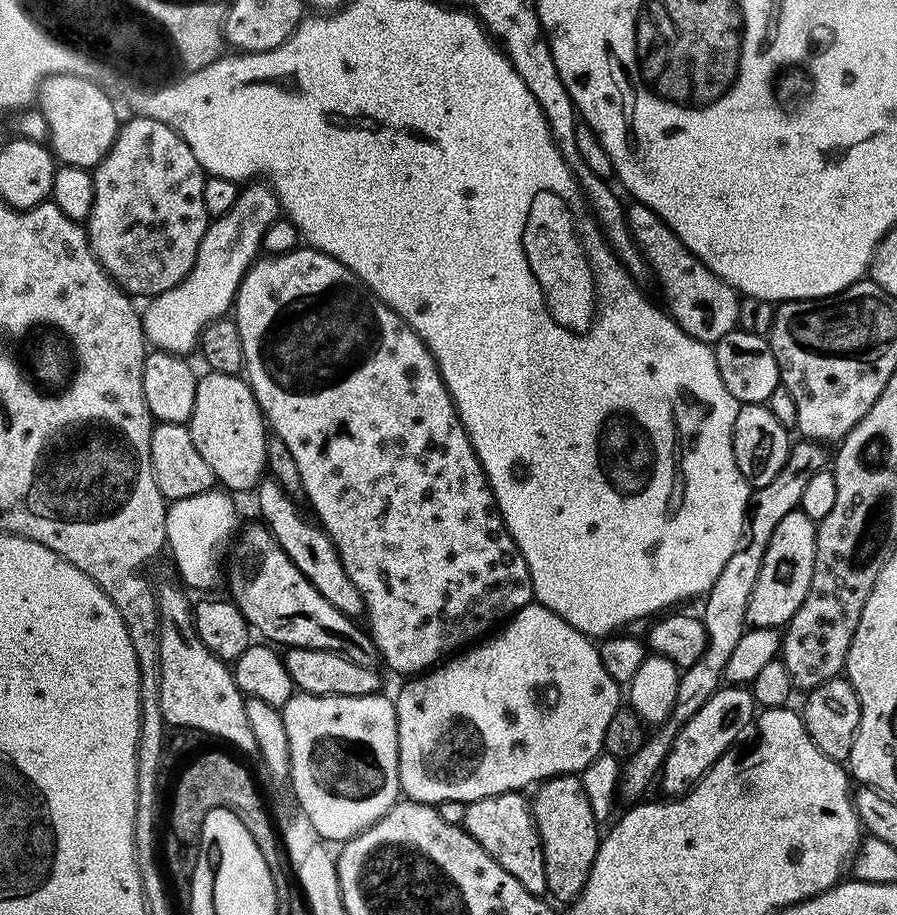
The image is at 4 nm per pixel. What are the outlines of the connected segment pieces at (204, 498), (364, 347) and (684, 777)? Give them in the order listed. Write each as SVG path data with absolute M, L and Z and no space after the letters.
M213 490L194 494L194 498L173 500L167 505L168 516L164 519L168 535L166 548L169 553L172 551L172 560L180 571L179 579L189 589L212 588L219 580L221 583L222 561L238 528L236 504L231 499L235 500L227 491Z
M301 246L281 256L265 255L257 259L236 291L235 312L234 321L244 351L243 371L246 379L252 385L252 393L256 395L269 429L282 438L282 442L286 442L294 462L298 462L298 474L304 487L303 499L312 503L317 516L315 519L334 542L350 582L354 582L358 594L362 594L368 620L366 628L385 665L388 663L396 672L423 673L441 657L451 657L457 650L479 641L520 608L533 603L532 579L526 558L522 558L496 508L496 499L488 485L484 467L478 462L478 454L474 454L474 446L466 434L460 415L456 413L456 403L444 384L436 360L424 345L424 339L395 310L377 298L341 260L335 260L330 254L319 252L311 246Z
M721 686L711 698L678 730L664 764L658 773L658 785L668 798L679 798L691 792L737 740L745 735L754 720L754 701L751 691L744 686Z

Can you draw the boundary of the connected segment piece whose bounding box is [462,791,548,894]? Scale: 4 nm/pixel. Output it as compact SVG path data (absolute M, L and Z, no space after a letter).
M523 791L503 792L497 796L487 796L467 805L462 827L492 857L500 863L502 870L514 874L526 890L537 894L548 891L544 852L540 849L540 836L536 832L536 820L532 817L532 805Z

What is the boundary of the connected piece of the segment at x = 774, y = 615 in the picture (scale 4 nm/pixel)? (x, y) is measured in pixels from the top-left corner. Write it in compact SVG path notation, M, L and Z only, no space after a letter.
M799 510L786 514L786 518L774 526L770 546L766 546L766 558L762 558L762 571L750 594L750 606L746 606L746 618L751 627L783 629L790 618L794 618L798 606L802 606L814 574L816 526L817 521Z

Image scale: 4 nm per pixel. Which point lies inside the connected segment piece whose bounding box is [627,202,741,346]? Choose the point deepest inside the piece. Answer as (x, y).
(707, 307)

